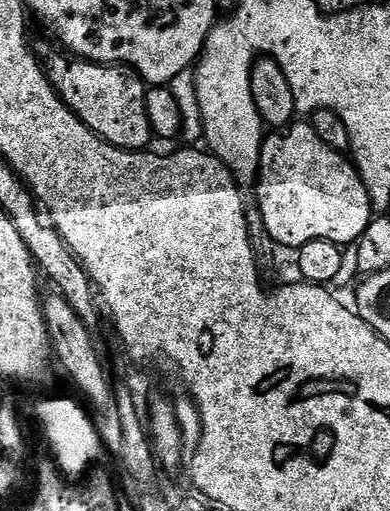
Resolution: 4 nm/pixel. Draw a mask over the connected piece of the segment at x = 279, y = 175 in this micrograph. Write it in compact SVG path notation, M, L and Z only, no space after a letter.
M295 122L281 135L270 134L263 142L260 171L256 177L257 192L256 201L262 212L261 227L274 239L275 245L300 249L317 240L327 240L339 246L353 245L362 237L372 219L368 190L358 169L343 153L332 150L328 142L322 141L309 122Z

